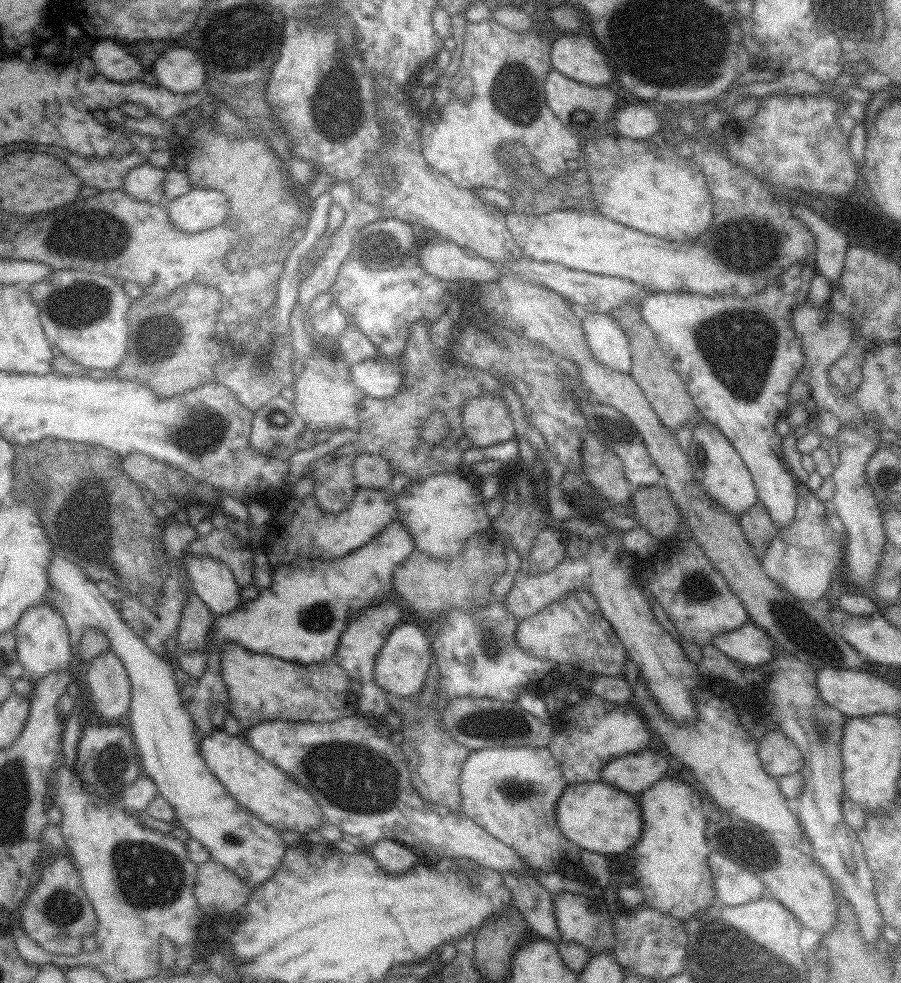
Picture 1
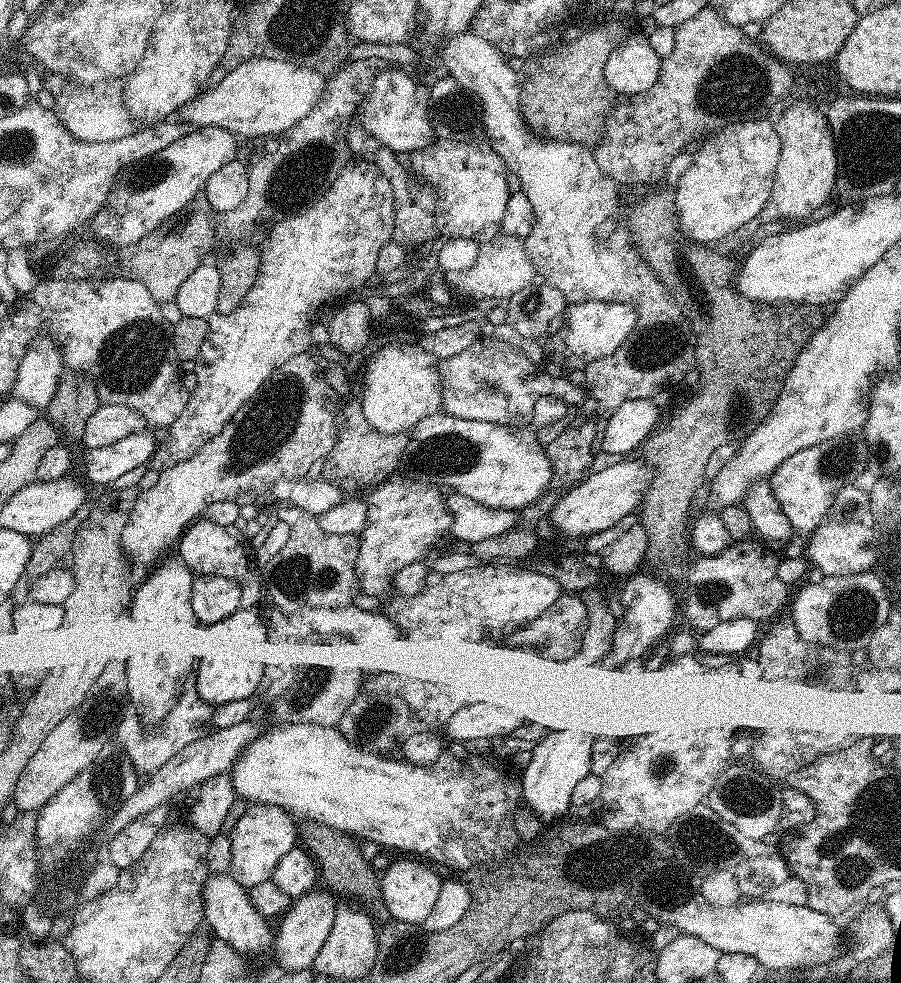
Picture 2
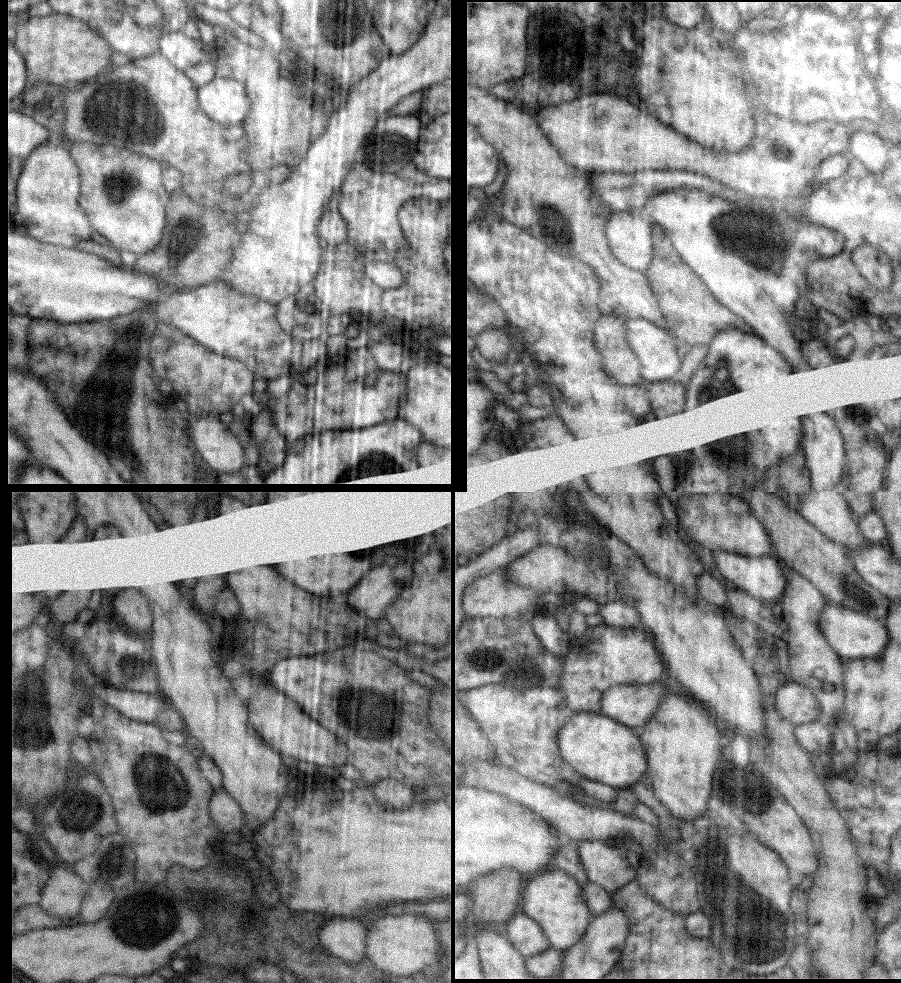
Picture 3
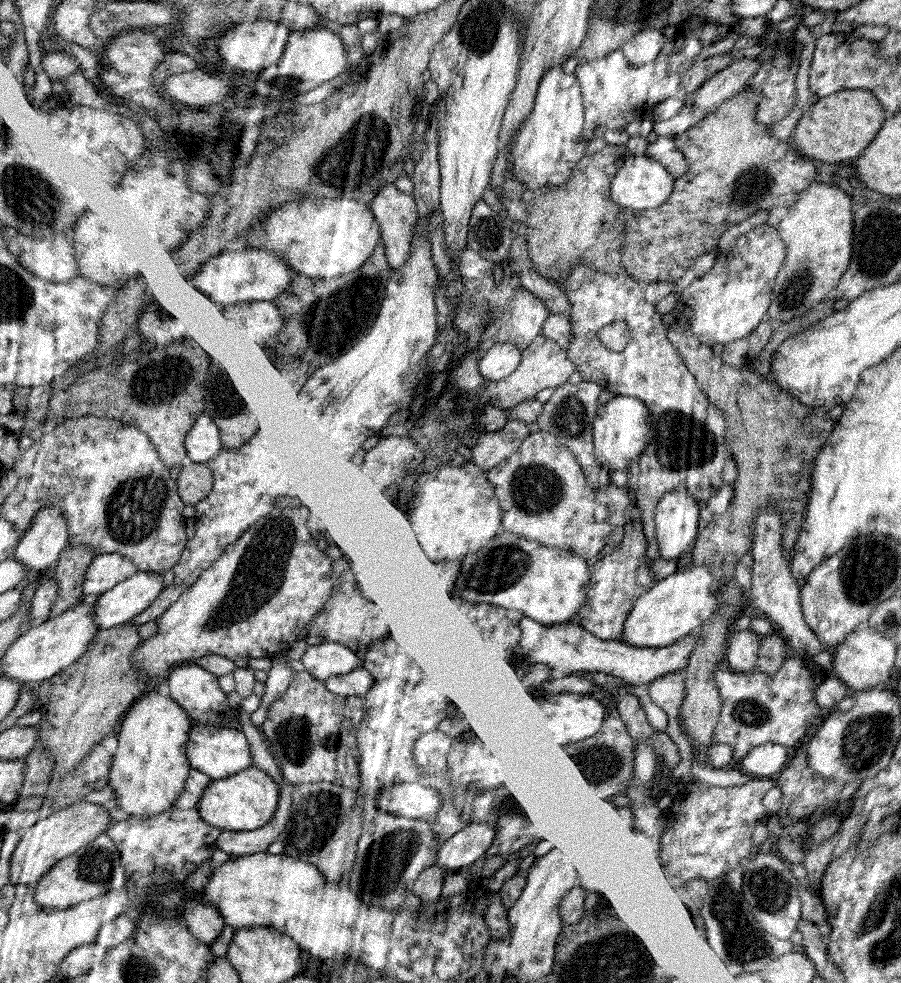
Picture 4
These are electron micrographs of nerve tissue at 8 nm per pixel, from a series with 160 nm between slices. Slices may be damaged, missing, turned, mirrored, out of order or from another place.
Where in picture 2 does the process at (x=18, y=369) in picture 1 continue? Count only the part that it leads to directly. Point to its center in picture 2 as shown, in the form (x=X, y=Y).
(x=802, y=181)

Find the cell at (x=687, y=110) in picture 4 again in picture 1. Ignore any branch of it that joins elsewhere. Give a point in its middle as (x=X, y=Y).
(x=144, y=182)

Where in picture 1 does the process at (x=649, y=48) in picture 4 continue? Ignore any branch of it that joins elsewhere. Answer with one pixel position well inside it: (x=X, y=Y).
(x=179, y=72)

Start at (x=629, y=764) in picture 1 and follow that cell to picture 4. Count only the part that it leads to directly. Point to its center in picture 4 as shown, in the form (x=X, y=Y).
(x=217, y=751)

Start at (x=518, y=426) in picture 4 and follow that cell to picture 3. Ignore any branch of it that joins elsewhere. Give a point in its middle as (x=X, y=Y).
(x=391, y=358)

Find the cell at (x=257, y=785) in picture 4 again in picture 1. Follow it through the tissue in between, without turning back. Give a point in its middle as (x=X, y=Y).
(x=604, y=819)

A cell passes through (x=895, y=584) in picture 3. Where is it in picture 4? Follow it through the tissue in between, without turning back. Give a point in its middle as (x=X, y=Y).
(x=5, y=606)

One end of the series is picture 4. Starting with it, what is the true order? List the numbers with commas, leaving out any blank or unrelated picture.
4, 2, 3, 1

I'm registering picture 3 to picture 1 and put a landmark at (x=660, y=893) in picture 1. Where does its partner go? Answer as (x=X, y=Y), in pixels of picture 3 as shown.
(x=673, y=833)

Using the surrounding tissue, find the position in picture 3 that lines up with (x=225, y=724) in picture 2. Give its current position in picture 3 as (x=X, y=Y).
(x=594, y=799)

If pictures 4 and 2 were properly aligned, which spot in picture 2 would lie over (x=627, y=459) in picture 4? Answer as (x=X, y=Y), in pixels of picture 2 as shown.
(x=591, y=360)

